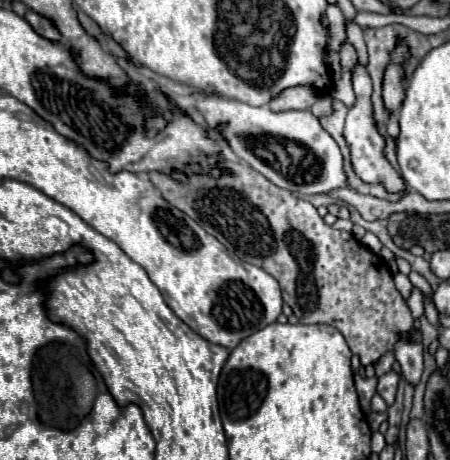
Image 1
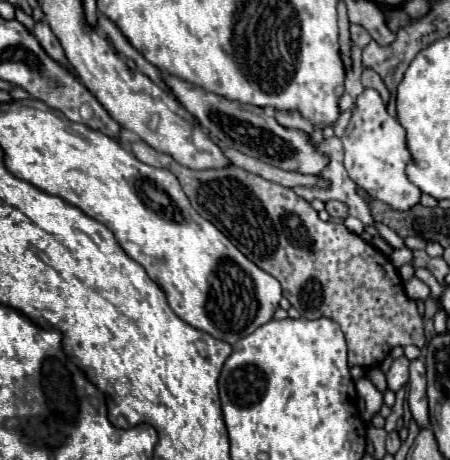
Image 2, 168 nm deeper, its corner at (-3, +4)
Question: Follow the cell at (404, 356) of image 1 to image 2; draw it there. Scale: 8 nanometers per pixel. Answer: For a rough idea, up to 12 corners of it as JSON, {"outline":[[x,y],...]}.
{"outline":[[411,362],[409,408],[419,428],[429,426],[426,367]]}

